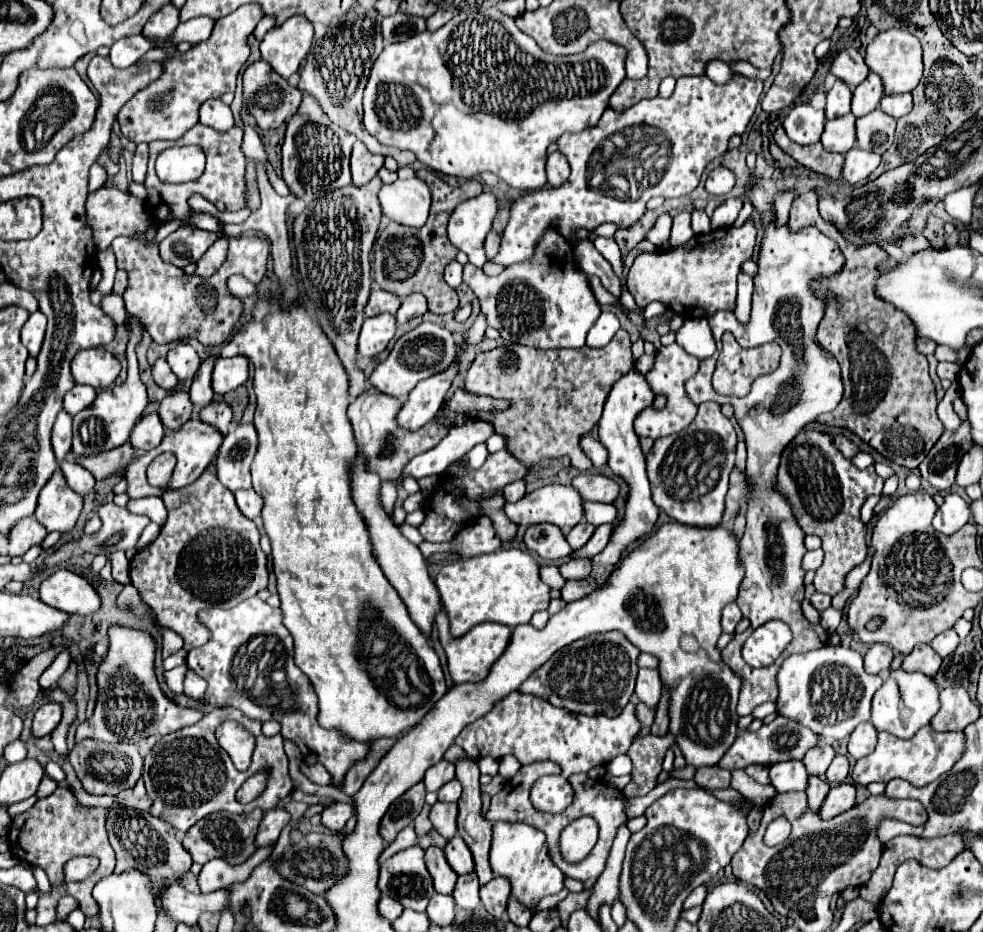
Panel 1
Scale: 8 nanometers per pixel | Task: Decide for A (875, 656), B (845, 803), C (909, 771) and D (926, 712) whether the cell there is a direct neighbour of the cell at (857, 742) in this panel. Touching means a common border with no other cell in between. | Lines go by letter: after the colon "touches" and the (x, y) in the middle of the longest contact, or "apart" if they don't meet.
A: apart
B: apart
C: touches (871, 752)
D: touches (873, 726)

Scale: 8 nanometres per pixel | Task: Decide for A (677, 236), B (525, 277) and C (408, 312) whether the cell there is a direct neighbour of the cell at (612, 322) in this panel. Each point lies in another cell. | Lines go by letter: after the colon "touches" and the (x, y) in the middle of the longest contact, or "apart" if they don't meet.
A: apart
B: touches (592, 326)
C: apart

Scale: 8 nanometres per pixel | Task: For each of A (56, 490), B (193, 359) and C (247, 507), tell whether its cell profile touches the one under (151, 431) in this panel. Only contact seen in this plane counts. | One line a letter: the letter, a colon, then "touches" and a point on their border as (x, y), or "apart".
A: apart
B: apart
C: apart

